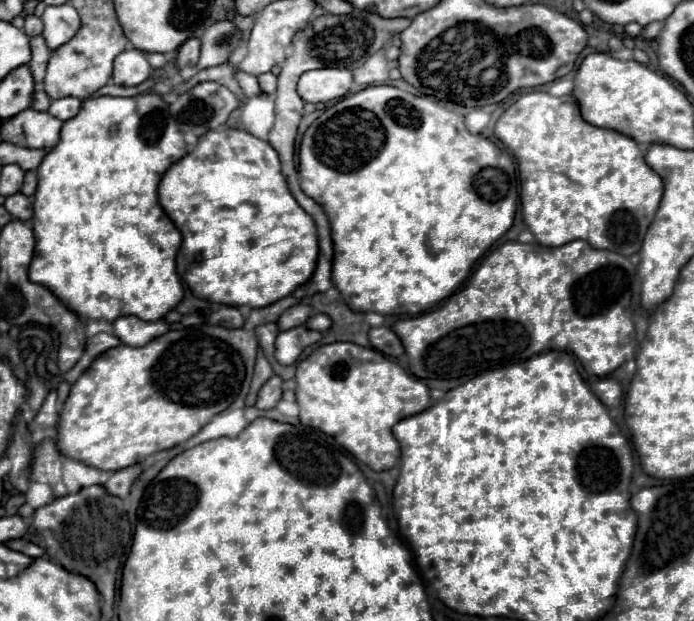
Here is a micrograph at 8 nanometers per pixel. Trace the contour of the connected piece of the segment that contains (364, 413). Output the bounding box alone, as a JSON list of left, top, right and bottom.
[295,342,429,470]

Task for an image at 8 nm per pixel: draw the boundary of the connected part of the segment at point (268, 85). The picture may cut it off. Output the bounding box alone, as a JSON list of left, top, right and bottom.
[257,72,277,96]

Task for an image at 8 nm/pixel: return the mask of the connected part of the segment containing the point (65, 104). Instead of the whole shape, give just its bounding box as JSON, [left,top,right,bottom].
[49,98,81,122]

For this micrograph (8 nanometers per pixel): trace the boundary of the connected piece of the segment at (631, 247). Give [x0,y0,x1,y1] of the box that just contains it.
[495,92,663,256]

